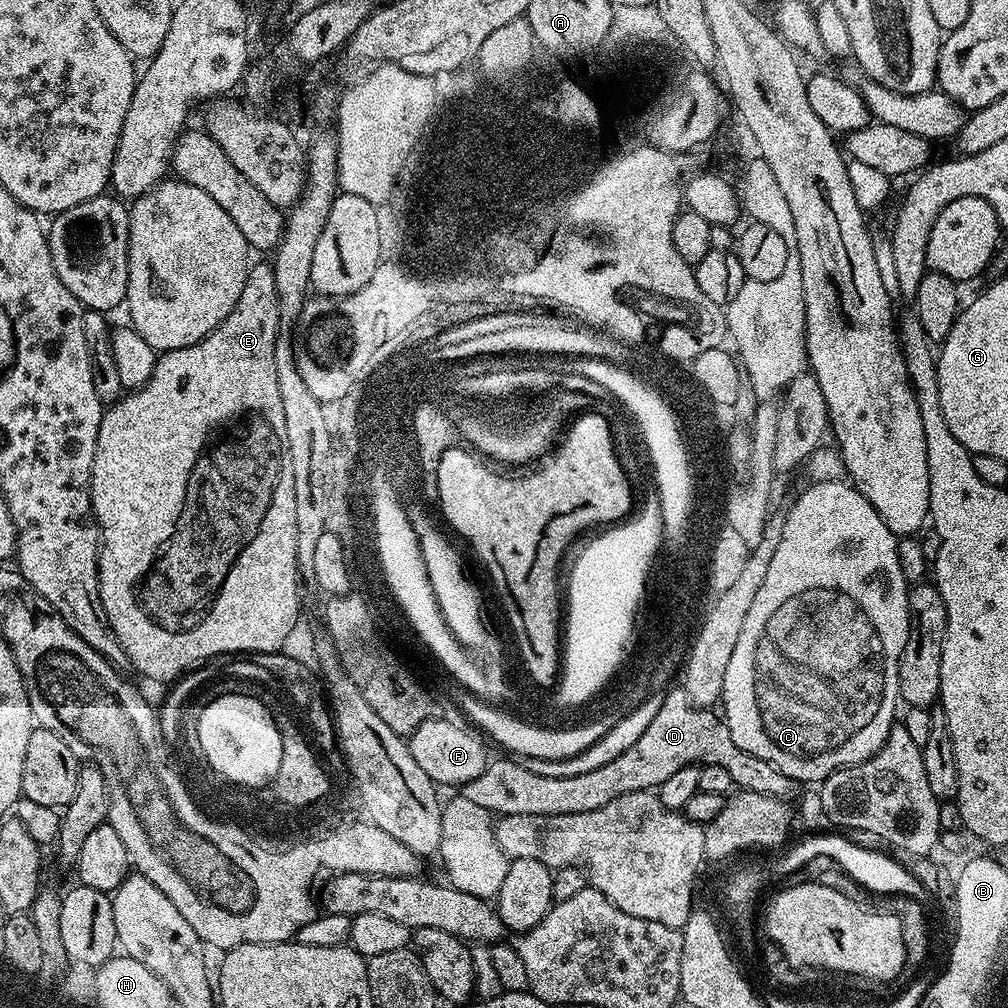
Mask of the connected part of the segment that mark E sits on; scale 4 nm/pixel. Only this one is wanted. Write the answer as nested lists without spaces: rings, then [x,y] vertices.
[[[271,263],[251,265],[248,280],[240,295],[240,300],[230,310],[230,314],[220,323],[206,338],[194,342],[194,346],[182,346],[178,350],[161,352],[156,357],[154,374],[140,388],[121,395],[115,404],[105,407],[104,417],[98,426],[98,446],[94,450],[94,466],[92,467],[92,512],[96,515],[96,525],[100,527],[100,557],[98,558],[98,590],[102,598],[102,606],[106,610],[106,618],[122,646],[127,663],[132,663],[148,680],[170,680],[176,682],[185,674],[207,665],[208,660],[215,656],[224,656],[227,652],[279,652],[285,647],[288,635],[296,628],[300,620],[300,588],[302,581],[300,573],[296,570],[296,555],[298,554],[298,526],[296,525],[294,511],[294,466],[290,466],[290,446],[286,438],[286,413],[282,410],[282,393],[278,390],[278,370],[276,369],[276,337],[280,323],[280,303],[278,302],[278,290],[274,282],[274,270]]]

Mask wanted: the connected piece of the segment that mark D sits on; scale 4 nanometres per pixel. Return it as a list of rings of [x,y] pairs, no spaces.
[[[683,686],[671,688],[663,693],[654,722],[650,722],[650,726],[646,726],[646,730],[638,737],[638,742],[634,742],[634,746],[630,746],[626,754],[618,754],[614,762],[606,762],[606,766],[598,766],[598,770],[550,778],[525,770],[511,758],[493,759],[484,767],[482,774],[474,778],[474,782],[462,785],[462,794],[470,798],[470,802],[482,806],[482,810],[497,817],[582,814],[598,810],[606,806],[606,802],[614,802],[614,798],[627,792],[659,789],[660,784],[670,778],[670,774],[678,774],[678,770],[683,768],[717,764],[722,766],[722,770],[726,770],[726,774],[730,774],[737,789],[754,794],[792,798],[798,788],[798,781],[770,766],[770,762],[762,762],[762,758],[746,754],[746,750],[742,750],[742,746],[737,746],[734,738],[730,738],[728,725],[717,713],[715,716],[715,711],[697,708]]]

